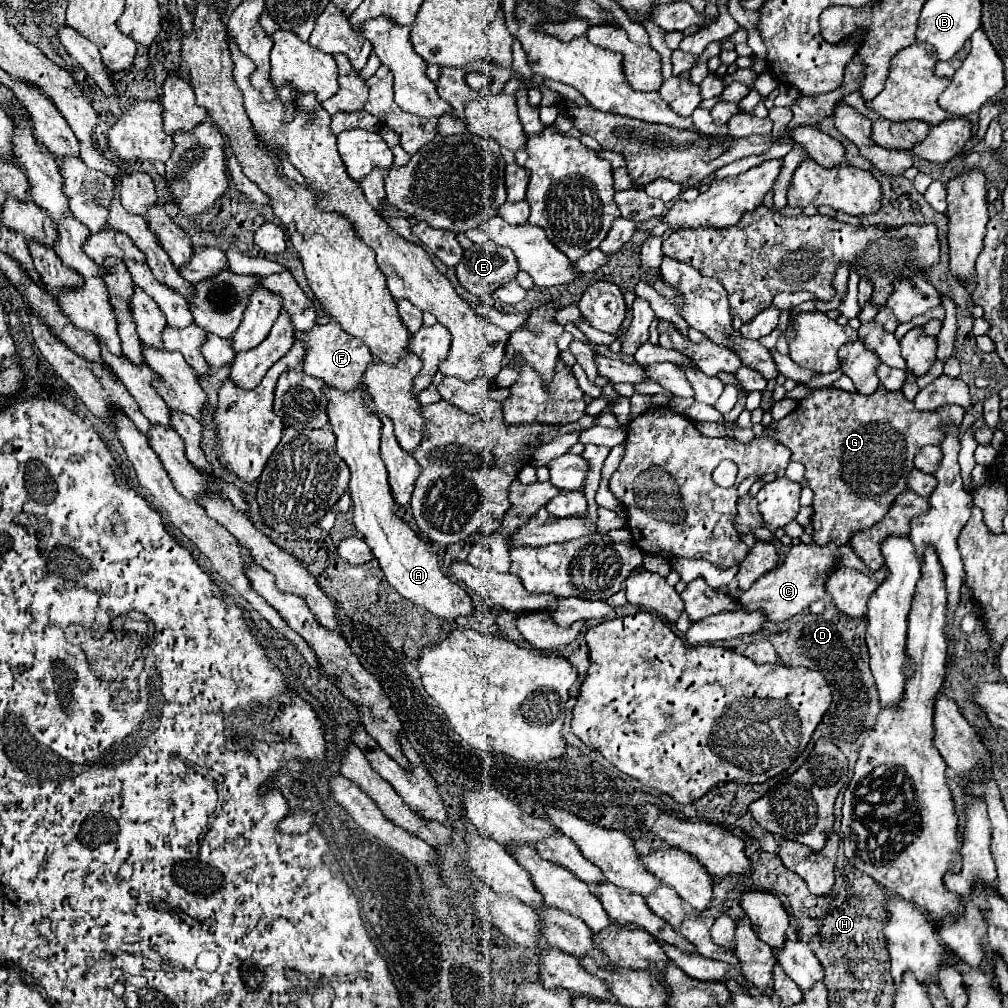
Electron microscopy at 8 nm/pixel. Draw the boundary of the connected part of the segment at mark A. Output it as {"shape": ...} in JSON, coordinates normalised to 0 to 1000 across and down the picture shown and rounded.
{"shape":[[[323,383],[321,393],[325,395],[325,419],[333,431],[333,450],[347,464],[347,492],[351,500],[351,520],[353,526],[361,530],[371,554],[375,556],[383,575],[407,597],[423,603],[435,613],[448,615],[454,611],[464,611],[470,601],[464,589],[440,571],[440,563],[433,546],[415,534],[397,512],[393,512],[393,500],[389,498],[389,488],[385,484],[385,468],[377,454],[377,425],[379,417],[365,405],[365,389],[355,383],[347,389]]]}

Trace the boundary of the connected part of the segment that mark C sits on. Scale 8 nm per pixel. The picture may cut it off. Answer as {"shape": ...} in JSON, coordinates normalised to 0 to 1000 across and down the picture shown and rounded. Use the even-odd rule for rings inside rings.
{"shape":[[[790,540],[784,544],[780,554],[774,562],[764,565],[760,571],[754,571],[742,585],[734,583],[712,583],[716,589],[722,589],[730,599],[734,599],[740,607],[756,607],[764,617],[776,617],[784,611],[802,603],[808,595],[819,591],[817,587],[817,571],[821,571],[823,563],[829,558],[829,550],[825,548],[825,540],[812,542],[812,540]]]}

